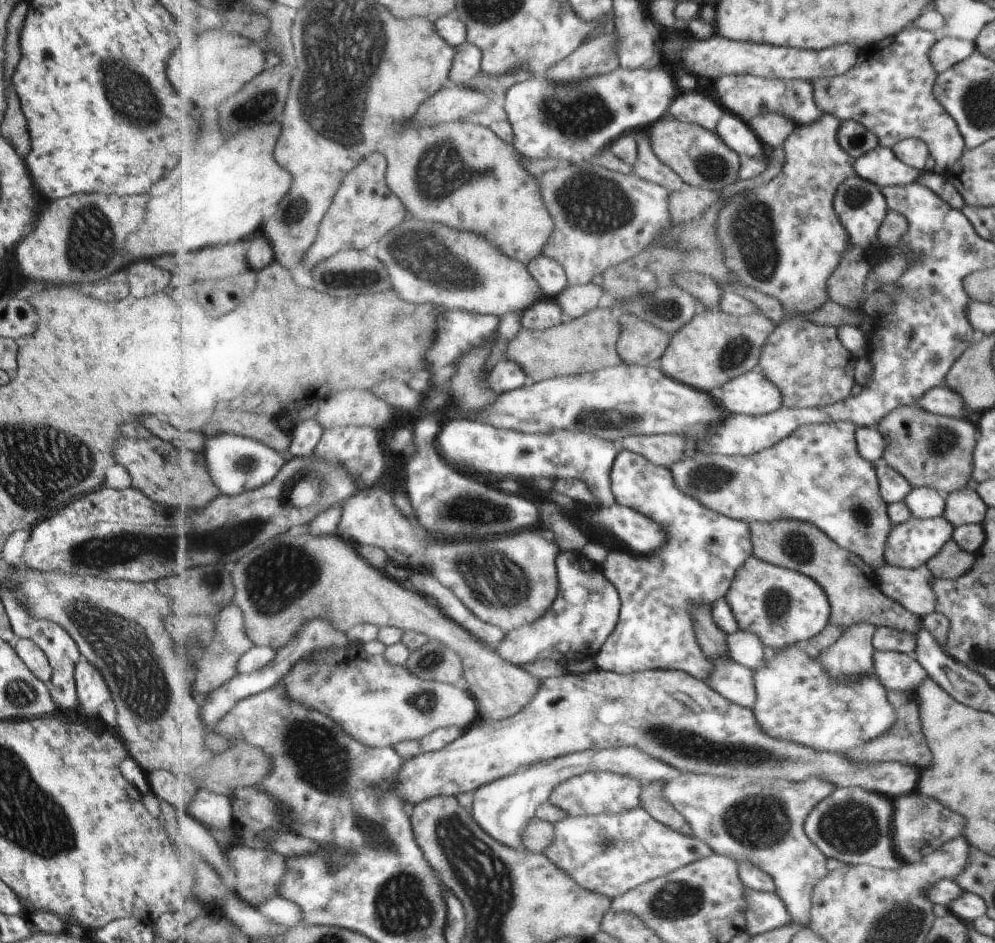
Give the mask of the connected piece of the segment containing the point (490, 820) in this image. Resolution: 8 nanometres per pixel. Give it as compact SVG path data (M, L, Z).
M636 748L587 749L551 759L541 765L529 767L527 770L517 772L517 774L507 775L503 777L503 780L497 779L478 788L474 791L474 806L471 809L471 814L481 824L481 828L499 842L518 849L524 848L524 832L529 821L537 815L538 806L549 801L552 792L561 783L591 770L606 770L611 773L635 777L645 786L655 781L670 780L681 774L668 762Z

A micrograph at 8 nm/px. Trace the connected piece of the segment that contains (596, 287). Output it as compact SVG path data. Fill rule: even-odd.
M596 281L584 285L569 284L554 300L561 307L566 319L576 319L597 310L601 296L603 288Z

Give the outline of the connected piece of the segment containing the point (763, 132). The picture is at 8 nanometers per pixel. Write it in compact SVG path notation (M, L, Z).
M767 111L752 118L749 125L761 140L772 148L784 146L785 141L796 130L798 122L777 111Z

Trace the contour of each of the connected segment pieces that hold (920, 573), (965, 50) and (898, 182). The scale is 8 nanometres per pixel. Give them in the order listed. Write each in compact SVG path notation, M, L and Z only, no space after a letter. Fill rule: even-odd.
M921 564L919 568L913 568L913 570L893 565L883 565L875 568L872 573L875 577L876 587L885 596L897 601L897 604L900 604L904 609L908 609L909 612L922 619L935 610L936 593L932 589L933 576L925 564Z
M943 37L929 49L928 59L938 73L967 58L974 49L974 43L965 39Z
M879 146L858 156L852 165L857 177L871 182L878 190L912 184L923 172L923 169L911 168L899 160L890 148Z

